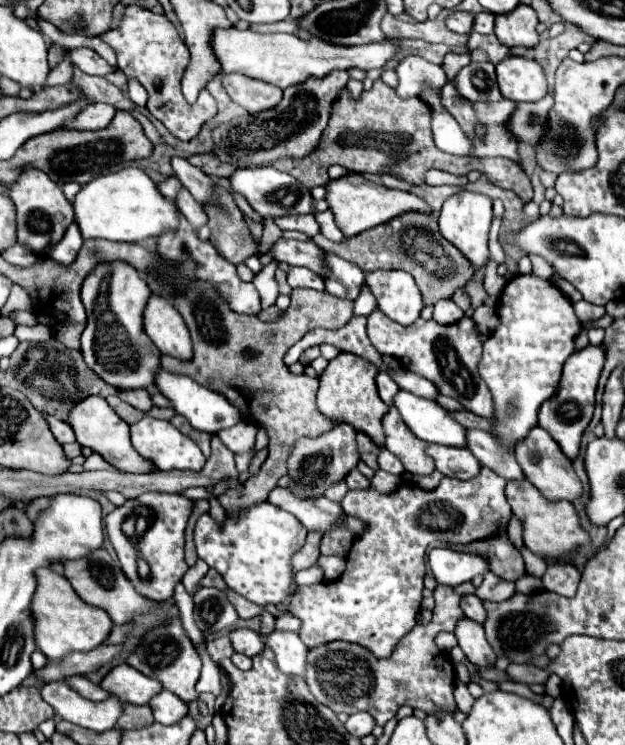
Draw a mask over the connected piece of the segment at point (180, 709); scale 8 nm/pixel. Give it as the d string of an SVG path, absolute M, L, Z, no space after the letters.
M163 690L159 692L153 700L151 700L151 710L157 722L171 726L177 724L179 720L183 720L187 716L187 704L183 700L179 700L175 694Z

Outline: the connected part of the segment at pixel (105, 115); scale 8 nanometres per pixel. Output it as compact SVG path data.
M91 104L91 106L87 106L87 110L83 110L83 114L77 114L71 122L67 122L67 128L101 130L111 122L115 112L117 110L111 104Z

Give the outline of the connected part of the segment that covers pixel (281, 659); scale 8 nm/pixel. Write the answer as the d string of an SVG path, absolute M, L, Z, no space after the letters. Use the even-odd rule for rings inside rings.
M273 630L263 636L263 642L265 642L265 646L269 646L275 652L279 670L283 670L285 674L303 676L307 646L303 646L297 632Z

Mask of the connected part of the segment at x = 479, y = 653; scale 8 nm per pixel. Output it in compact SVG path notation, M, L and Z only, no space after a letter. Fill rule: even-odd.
M463 616L453 632L469 662L475 662L475 666L489 666L495 662L495 654L491 654L491 646L487 646L485 632L479 622Z

